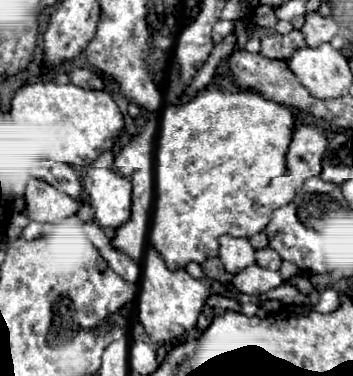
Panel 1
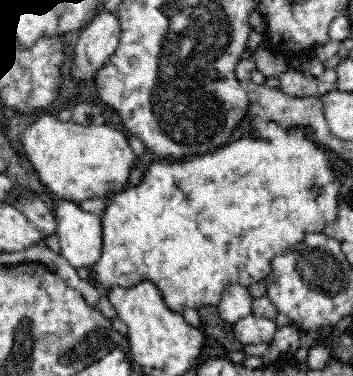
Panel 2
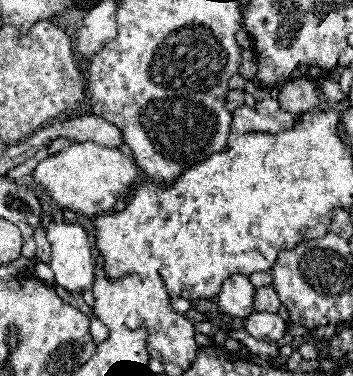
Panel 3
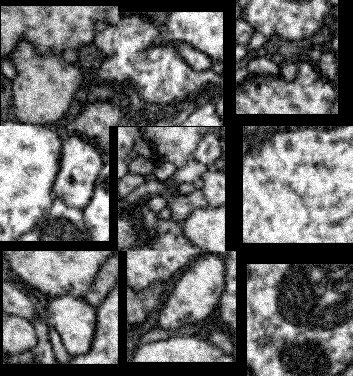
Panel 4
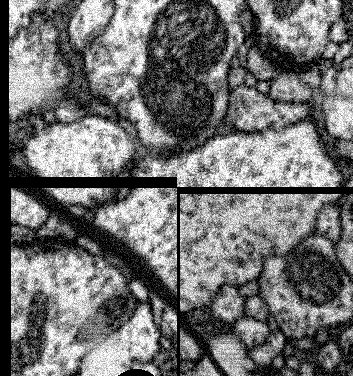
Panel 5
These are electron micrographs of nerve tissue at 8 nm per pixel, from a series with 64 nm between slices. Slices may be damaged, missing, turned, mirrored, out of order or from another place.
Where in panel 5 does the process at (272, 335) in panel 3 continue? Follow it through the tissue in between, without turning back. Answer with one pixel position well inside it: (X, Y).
(251, 332)

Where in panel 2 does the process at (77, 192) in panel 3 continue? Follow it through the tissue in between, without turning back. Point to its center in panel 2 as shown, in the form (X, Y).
(76, 163)

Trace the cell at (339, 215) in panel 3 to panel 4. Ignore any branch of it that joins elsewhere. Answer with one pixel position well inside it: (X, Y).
(81, 165)

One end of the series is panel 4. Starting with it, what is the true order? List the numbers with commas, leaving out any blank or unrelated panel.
4, 1, 2, 5, 3

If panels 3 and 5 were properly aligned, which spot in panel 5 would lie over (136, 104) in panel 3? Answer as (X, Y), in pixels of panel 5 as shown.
(139, 79)

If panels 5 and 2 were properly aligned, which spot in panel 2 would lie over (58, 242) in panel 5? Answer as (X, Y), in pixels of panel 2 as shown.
(41, 268)

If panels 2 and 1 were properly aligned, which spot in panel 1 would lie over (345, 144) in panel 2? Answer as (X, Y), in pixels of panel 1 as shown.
(325, 104)

